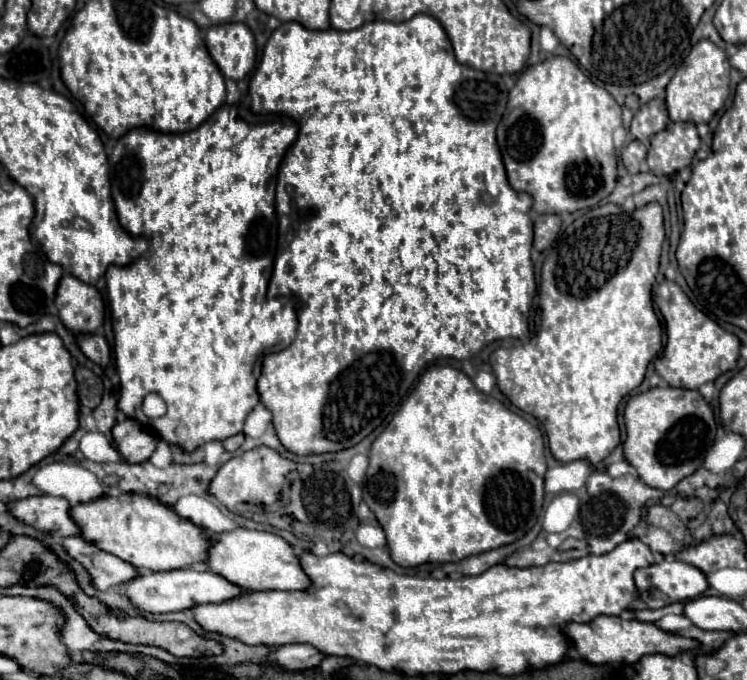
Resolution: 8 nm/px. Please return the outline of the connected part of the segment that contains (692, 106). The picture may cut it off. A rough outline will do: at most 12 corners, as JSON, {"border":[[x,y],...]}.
{"border":[[700,40],[666,86],[674,122],[710,122],[730,96],[730,62]]}

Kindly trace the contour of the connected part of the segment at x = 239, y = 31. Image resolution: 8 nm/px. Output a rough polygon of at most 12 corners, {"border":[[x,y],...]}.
{"border":[[244,22],[214,24],[206,48],[226,78],[256,64],[256,40]]}

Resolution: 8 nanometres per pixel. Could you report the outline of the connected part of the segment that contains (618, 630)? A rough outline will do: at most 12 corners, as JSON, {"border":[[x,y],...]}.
{"border":[[598,616],[566,634],[592,664],[678,656],[700,642],[650,622]]}

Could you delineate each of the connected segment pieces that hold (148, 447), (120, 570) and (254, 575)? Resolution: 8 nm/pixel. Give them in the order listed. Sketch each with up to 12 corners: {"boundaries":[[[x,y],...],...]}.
{"boundaries":[[[130,418],[112,430],[130,464],[146,462],[158,438]],[[84,538],[62,544],[88,568],[96,588],[120,588],[140,576],[136,566]],[[272,532],[216,534],[208,568],[246,590],[306,590]]]}

